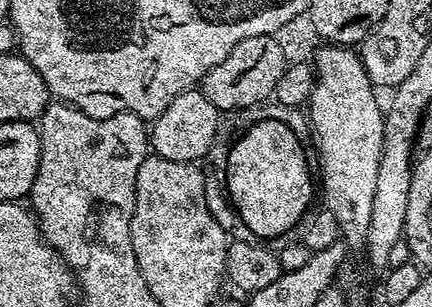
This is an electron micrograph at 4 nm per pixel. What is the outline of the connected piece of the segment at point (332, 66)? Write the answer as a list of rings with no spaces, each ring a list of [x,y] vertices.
[[[320,46],[314,55],[312,97],[306,111],[316,135],[320,155],[318,184],[324,187],[323,207],[340,223],[340,235],[349,249],[363,249],[368,242],[378,166],[384,149],[384,112],[376,101],[377,89],[370,82],[359,55],[348,46]]]

